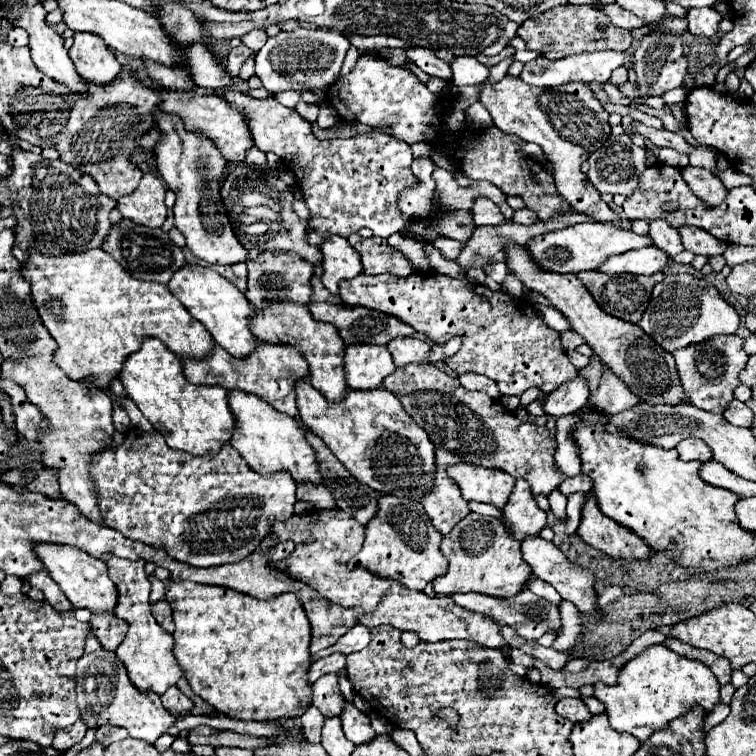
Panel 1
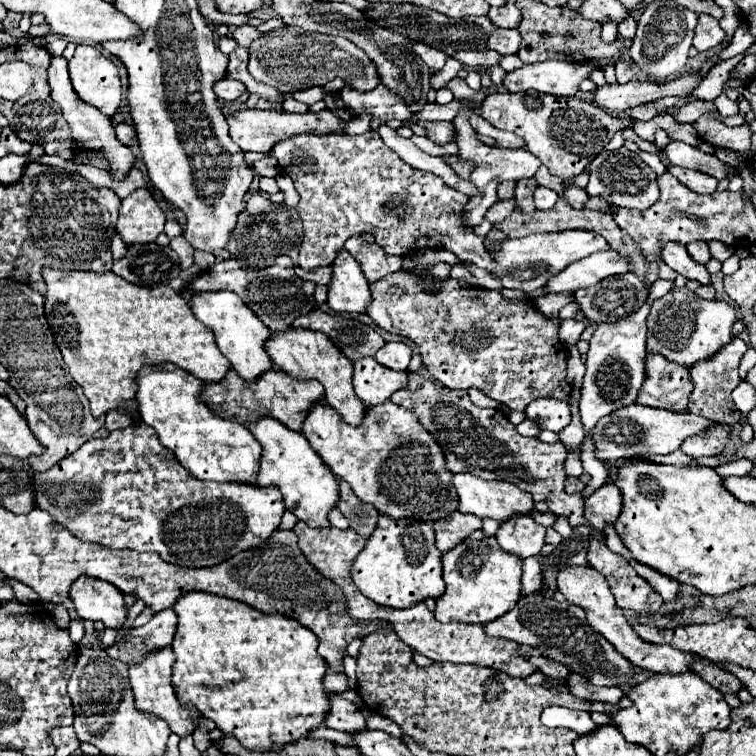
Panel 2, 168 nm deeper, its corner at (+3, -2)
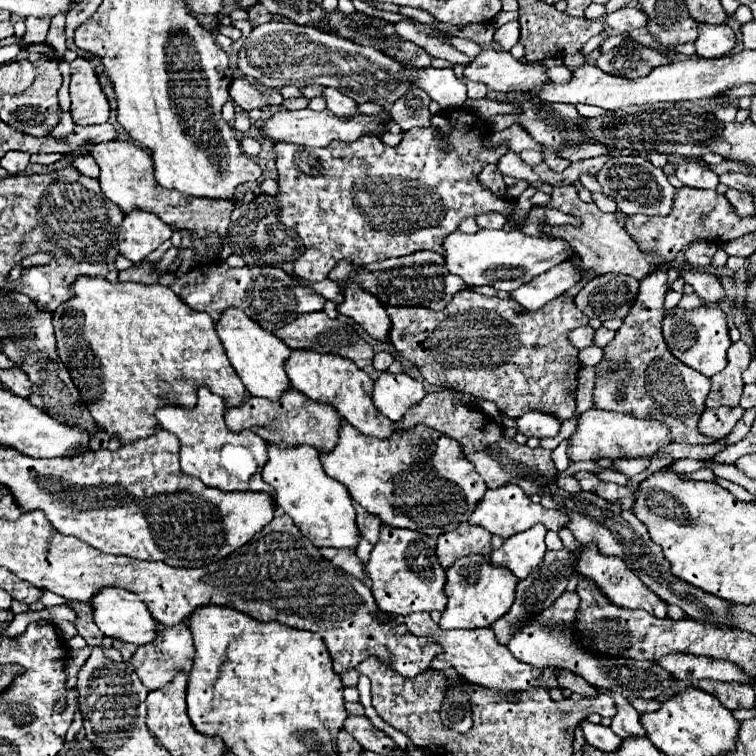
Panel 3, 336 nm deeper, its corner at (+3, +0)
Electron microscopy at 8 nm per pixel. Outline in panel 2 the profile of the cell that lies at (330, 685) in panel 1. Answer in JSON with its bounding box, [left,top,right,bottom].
[325,693,367,733]

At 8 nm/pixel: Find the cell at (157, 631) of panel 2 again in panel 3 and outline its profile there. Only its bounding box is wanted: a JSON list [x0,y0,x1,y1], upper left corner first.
[129,623,195,691]

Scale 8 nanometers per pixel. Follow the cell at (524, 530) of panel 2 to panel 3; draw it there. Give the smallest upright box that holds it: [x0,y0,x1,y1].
[491,525,545,579]

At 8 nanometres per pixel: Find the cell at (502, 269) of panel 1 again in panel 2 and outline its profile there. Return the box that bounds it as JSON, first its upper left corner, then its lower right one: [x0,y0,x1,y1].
[271,131,493,271]

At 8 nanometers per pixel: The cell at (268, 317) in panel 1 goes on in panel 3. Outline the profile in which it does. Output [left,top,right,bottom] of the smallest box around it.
[285,349,397,439]

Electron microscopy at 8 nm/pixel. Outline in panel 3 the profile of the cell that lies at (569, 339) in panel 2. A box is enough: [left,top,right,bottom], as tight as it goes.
[569,325,595,349]

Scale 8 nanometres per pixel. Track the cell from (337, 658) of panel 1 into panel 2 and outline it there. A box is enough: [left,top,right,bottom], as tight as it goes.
[325,669,347,693]

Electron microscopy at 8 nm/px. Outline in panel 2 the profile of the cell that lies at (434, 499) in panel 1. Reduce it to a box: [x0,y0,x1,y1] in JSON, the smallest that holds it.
[433,511,483,553]

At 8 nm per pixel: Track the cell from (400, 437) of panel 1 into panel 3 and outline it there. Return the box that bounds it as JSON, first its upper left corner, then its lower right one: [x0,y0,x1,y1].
[319,421,487,537]

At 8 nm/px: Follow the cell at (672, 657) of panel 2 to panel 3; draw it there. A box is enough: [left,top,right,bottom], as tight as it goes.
[657,653,753,683]

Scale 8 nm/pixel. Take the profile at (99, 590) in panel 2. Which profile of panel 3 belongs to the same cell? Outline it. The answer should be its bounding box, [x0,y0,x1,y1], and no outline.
[91,587,157,645]

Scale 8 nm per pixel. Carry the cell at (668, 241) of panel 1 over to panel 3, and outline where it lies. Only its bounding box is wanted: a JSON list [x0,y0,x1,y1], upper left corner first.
[679,267,723,303]

